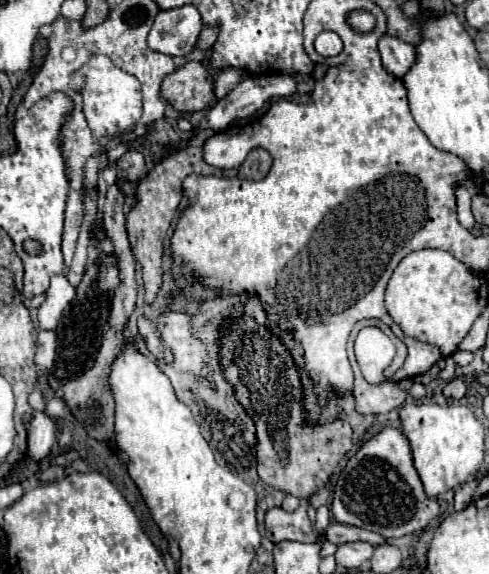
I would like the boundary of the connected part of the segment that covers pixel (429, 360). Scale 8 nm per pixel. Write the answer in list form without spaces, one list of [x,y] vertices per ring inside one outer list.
[[[394,323],[394,333],[406,343],[408,347],[408,357],[404,361],[404,365],[400,367],[400,377],[396,377],[396,381],[400,379],[412,379],[416,375],[426,373],[438,359],[442,359],[442,353],[436,345],[430,343],[422,343],[414,337],[408,337],[402,333],[402,329]]]

